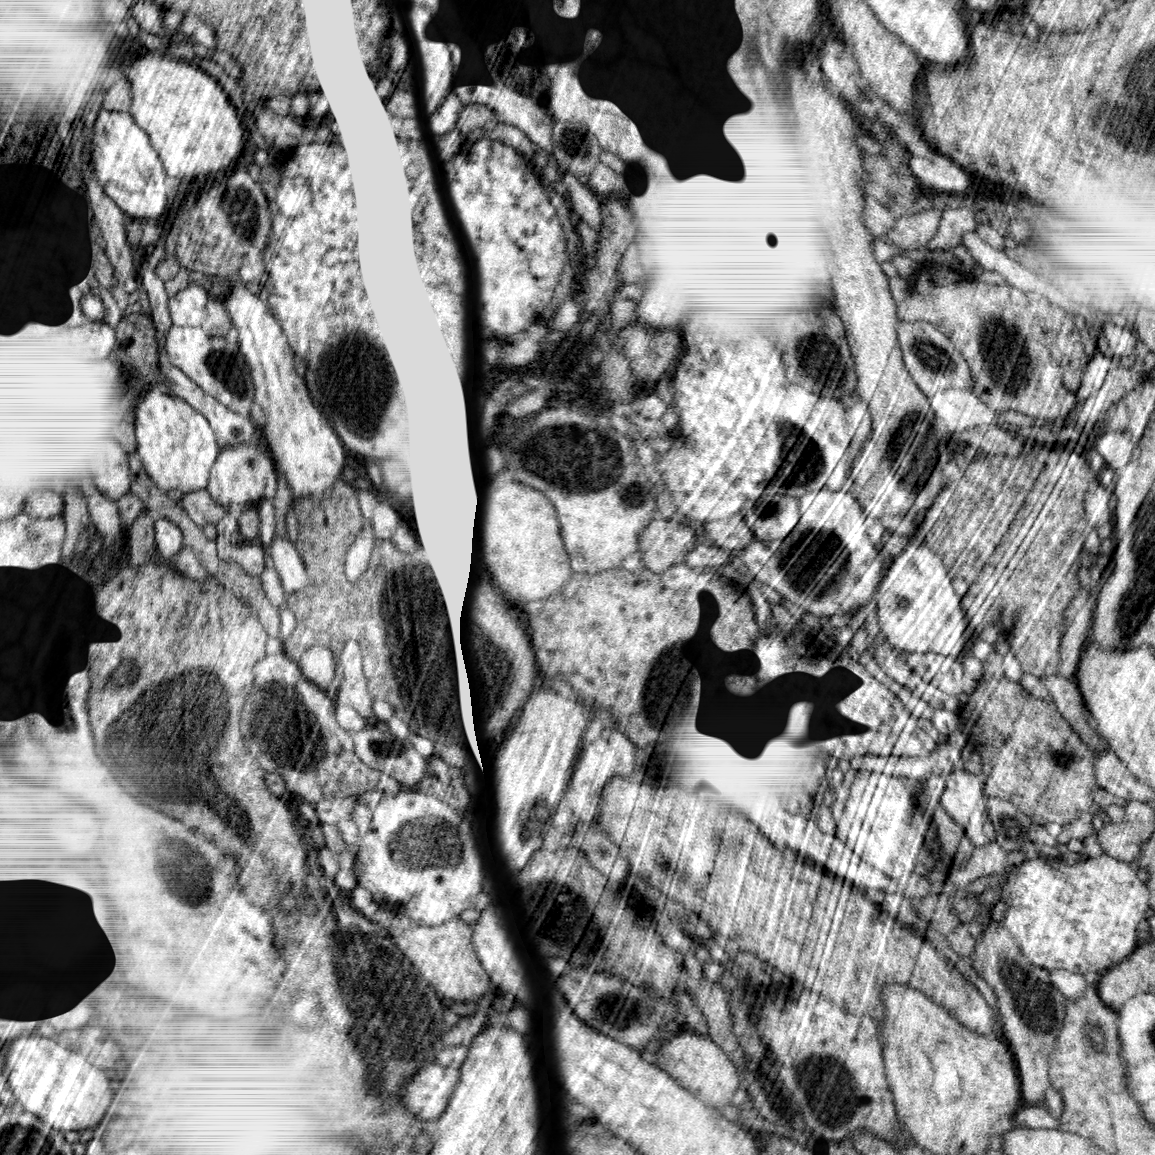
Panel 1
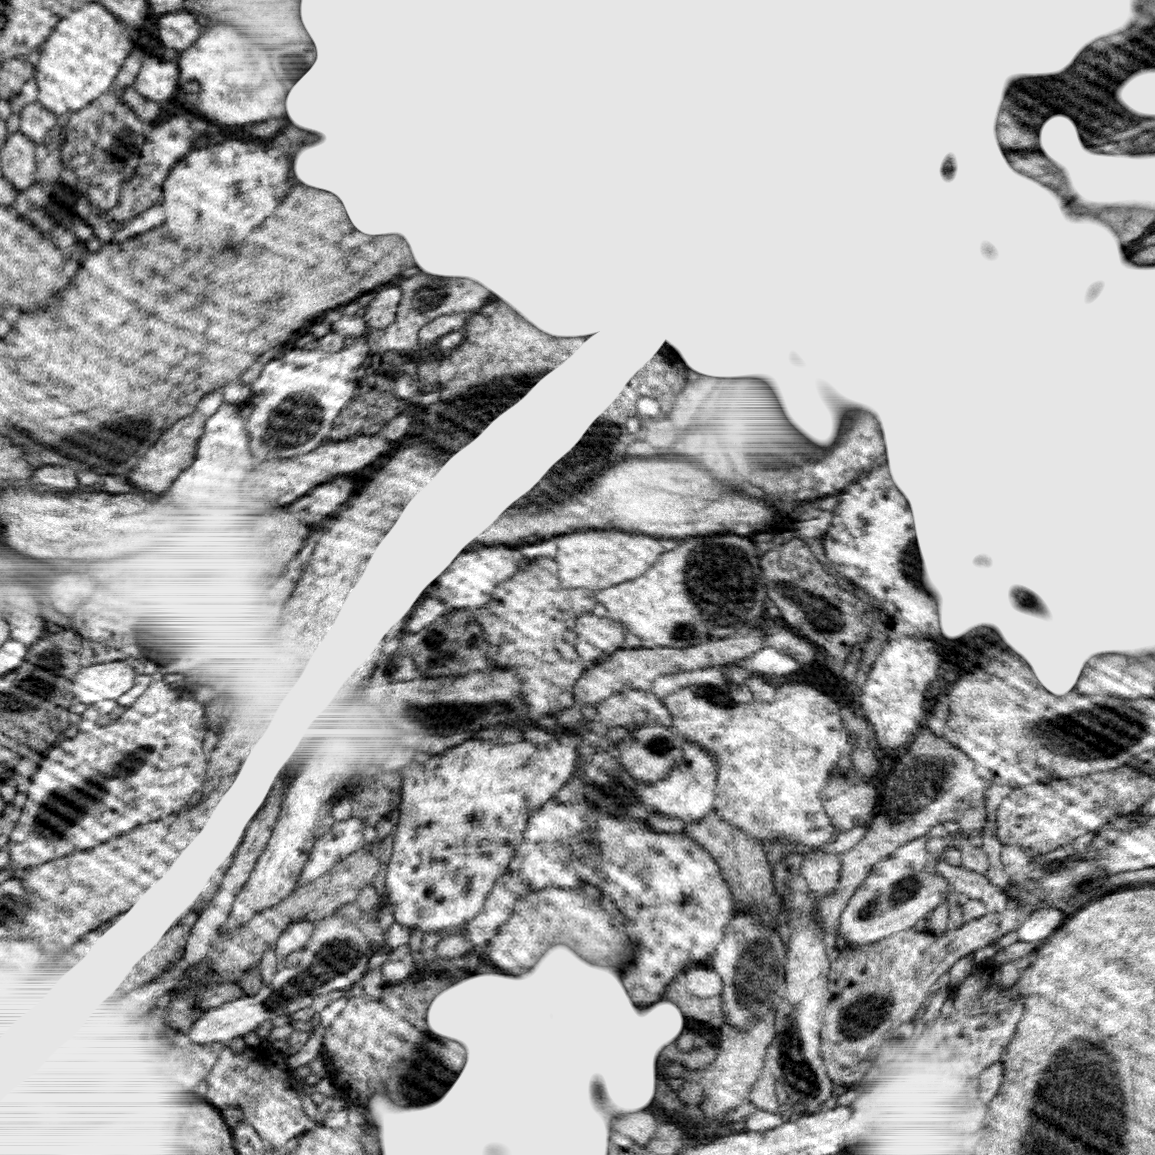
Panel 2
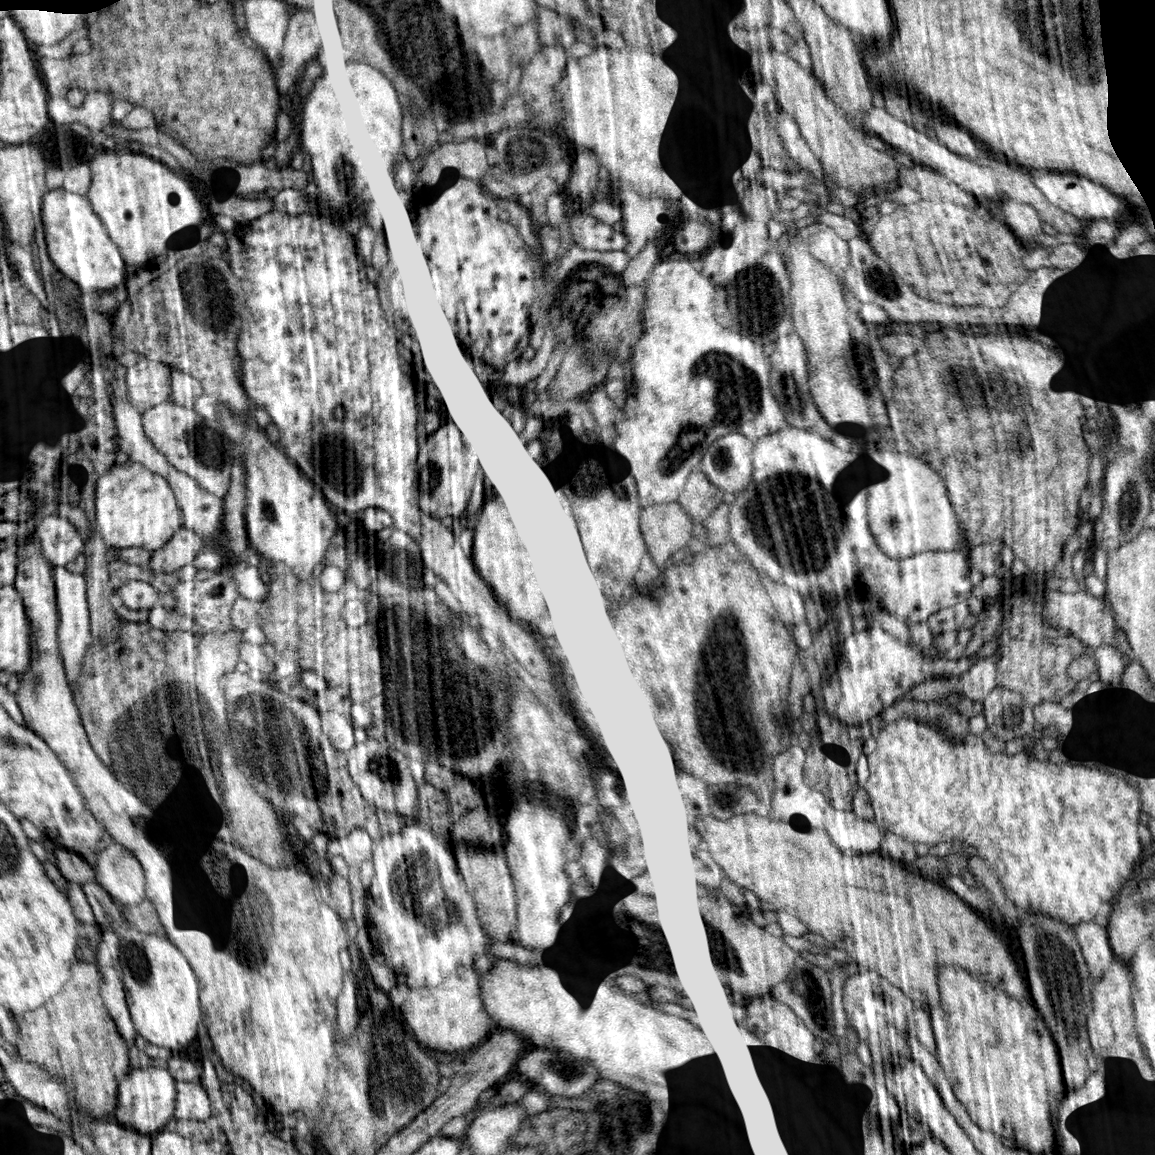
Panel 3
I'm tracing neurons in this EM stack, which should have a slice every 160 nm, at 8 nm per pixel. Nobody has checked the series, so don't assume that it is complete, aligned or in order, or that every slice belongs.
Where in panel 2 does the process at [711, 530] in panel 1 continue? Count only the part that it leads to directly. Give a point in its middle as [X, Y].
[631, 707]

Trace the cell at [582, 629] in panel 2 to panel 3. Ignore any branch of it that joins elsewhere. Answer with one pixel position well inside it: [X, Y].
[664, 528]

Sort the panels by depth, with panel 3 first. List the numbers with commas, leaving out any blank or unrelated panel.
3, 1, 2

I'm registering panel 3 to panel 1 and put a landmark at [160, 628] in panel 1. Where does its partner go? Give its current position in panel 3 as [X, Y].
[132, 657]

